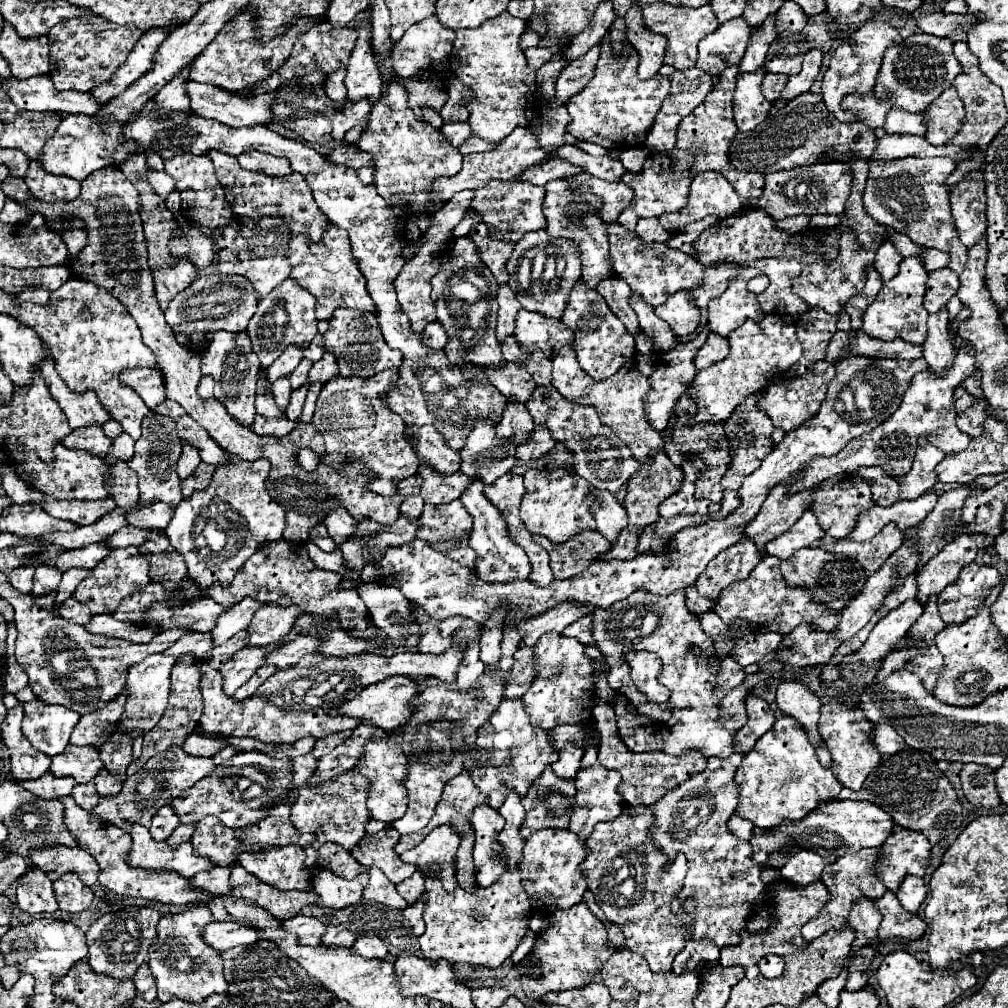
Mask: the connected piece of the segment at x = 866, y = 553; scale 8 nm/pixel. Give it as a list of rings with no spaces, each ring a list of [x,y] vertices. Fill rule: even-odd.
[[[891,524],[891,526],[885,526],[879,534],[875,534],[869,542],[837,540],[837,542],[823,542],[823,544],[815,542],[813,546],[819,546],[833,554],[845,554],[849,558],[857,558],[863,570],[867,574],[873,574],[875,570],[881,568],[885,558],[889,558],[889,554],[893,554],[897,546],[901,546],[901,542],[903,542],[901,530]]]

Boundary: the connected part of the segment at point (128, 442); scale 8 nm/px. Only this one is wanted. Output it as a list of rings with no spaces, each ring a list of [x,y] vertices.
[[[121,432],[121,434],[113,440],[111,450],[109,450],[109,454],[107,454],[105,462],[107,462],[107,464],[119,462],[119,460],[127,462],[127,460],[133,456],[133,446],[135,446],[135,440],[133,440],[133,438],[129,438],[129,434]]]

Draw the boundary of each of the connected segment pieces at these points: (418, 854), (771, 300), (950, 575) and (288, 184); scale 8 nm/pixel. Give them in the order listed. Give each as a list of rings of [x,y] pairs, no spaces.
[[[439,826],[433,832],[429,832],[421,844],[401,854],[401,860],[423,868],[427,876],[431,874],[431,866],[439,864],[441,870],[437,874],[441,878],[441,884],[447,892],[453,892],[457,886],[453,860],[460,842],[459,836],[453,830],[449,830],[449,826]]]
[[[767,258],[749,264],[758,268],[763,274],[769,276],[769,286],[759,294],[759,306],[763,312],[775,312],[775,314],[803,314],[809,310],[809,306],[791,292],[791,282],[799,272],[797,260],[777,260]]]
[[[961,534],[949,542],[939,554],[935,554],[917,572],[917,600],[927,602],[931,594],[939,594],[947,584],[955,582],[961,568],[971,564],[979,550],[993,544],[991,536],[985,534]]]
[[[209,150],[209,154],[203,154],[203,156],[209,156],[215,164],[215,174],[219,178],[219,184],[223,186],[225,190],[225,200],[229,200],[229,206],[233,208],[233,212],[237,216],[249,216],[249,218],[259,218],[259,216],[273,216],[273,214],[279,214],[279,216],[285,216],[287,222],[289,222],[289,228],[293,234],[297,232],[305,232],[309,234],[309,238],[313,242],[321,240],[321,234],[325,230],[325,222],[327,222],[327,216],[319,210],[319,206],[315,204],[313,200],[313,194],[311,194],[311,188],[307,186],[305,178],[301,178],[301,174],[289,174],[289,178],[269,178],[267,174],[253,174],[249,170],[243,170],[237,162],[235,156],[229,156],[229,154],[223,154],[219,150]]]

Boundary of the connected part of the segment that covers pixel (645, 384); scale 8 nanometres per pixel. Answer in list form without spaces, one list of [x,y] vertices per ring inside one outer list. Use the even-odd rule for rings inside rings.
[[[573,342],[569,346],[563,346],[553,362],[553,386],[569,400],[577,400],[581,404],[593,404],[597,412],[601,414],[601,422],[609,426],[633,452],[633,456],[639,462],[649,462],[651,452],[663,450],[663,436],[661,432],[653,430],[649,426],[649,420],[645,418],[645,394],[649,392],[649,378],[643,376],[635,366],[621,366],[613,378],[607,378],[605,382],[593,382],[589,374],[585,374],[573,354]]]

